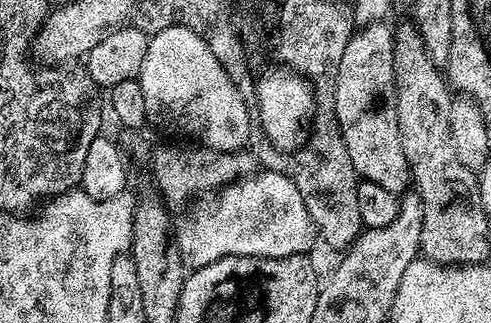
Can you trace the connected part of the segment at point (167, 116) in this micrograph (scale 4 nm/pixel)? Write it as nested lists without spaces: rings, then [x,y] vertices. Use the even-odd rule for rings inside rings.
[[[168,27],[159,33],[155,33],[149,40],[147,45],[147,57],[143,57],[143,69],[141,70],[139,80],[141,83],[144,100],[146,102],[146,117],[150,124],[157,126],[159,130],[166,131],[169,135],[186,135],[186,140],[192,141],[194,144],[202,147],[210,147],[216,151],[239,151],[242,150],[249,142],[249,128],[251,126],[251,111],[245,108],[245,99],[237,92],[234,76],[226,73],[223,65],[219,65],[219,61],[215,57],[215,53],[211,53],[211,49],[203,42],[195,32],[186,27]]]

